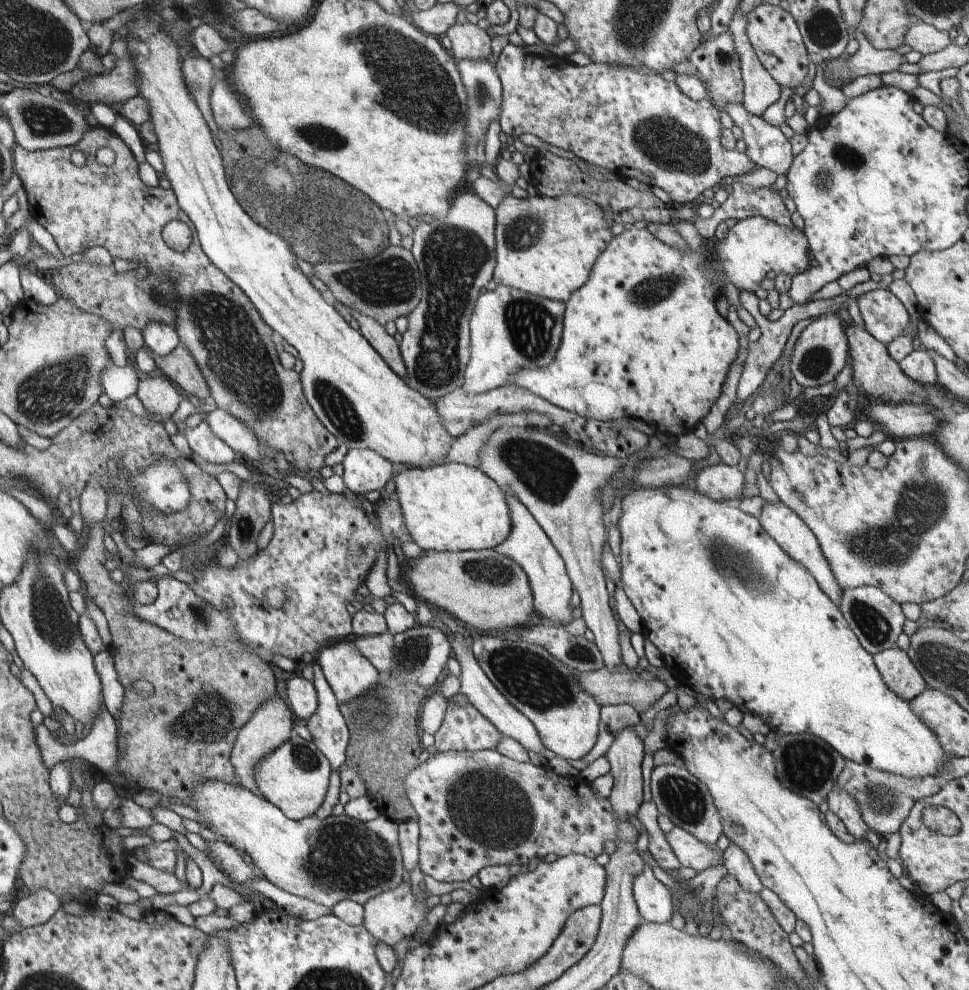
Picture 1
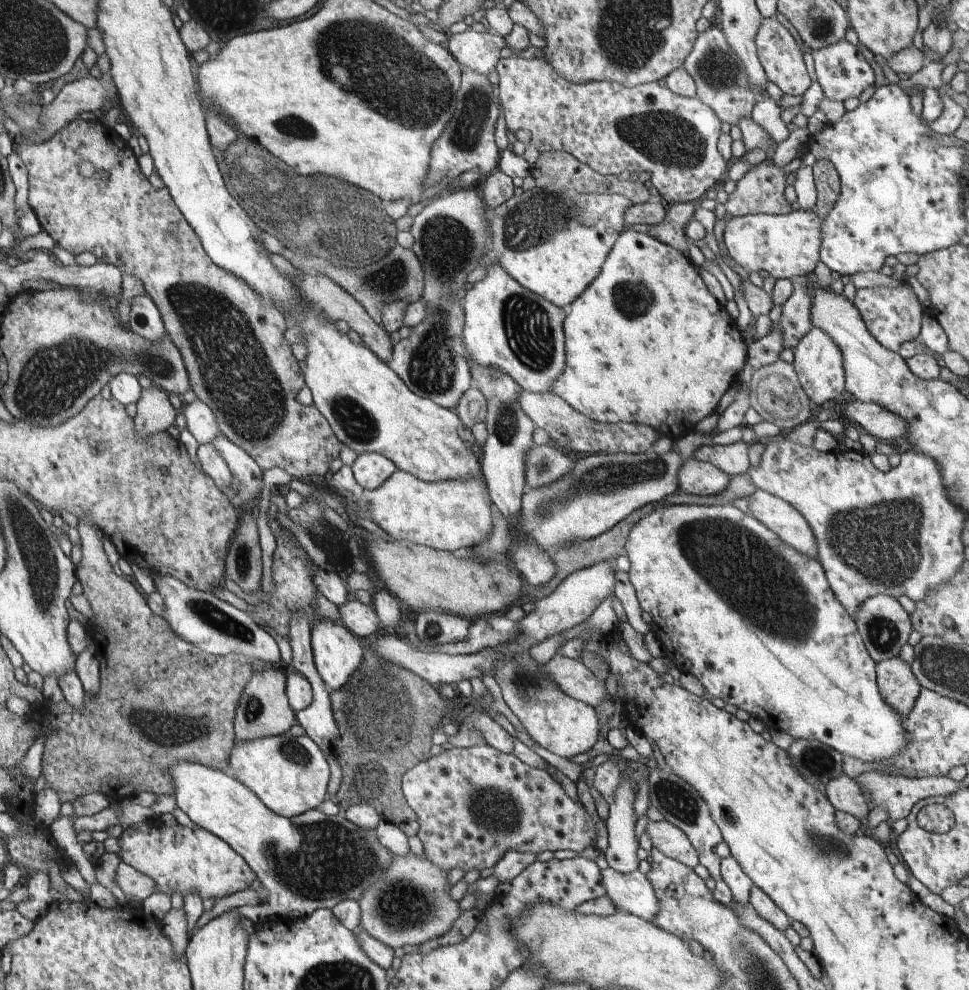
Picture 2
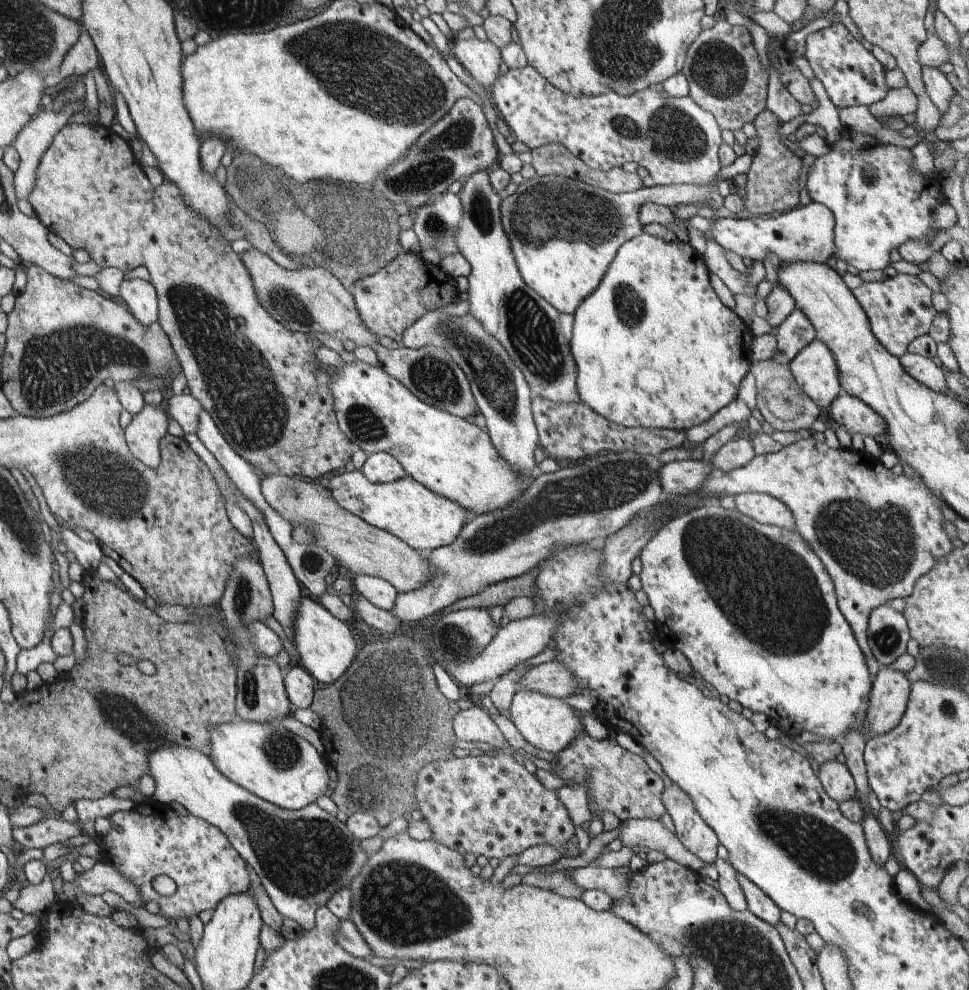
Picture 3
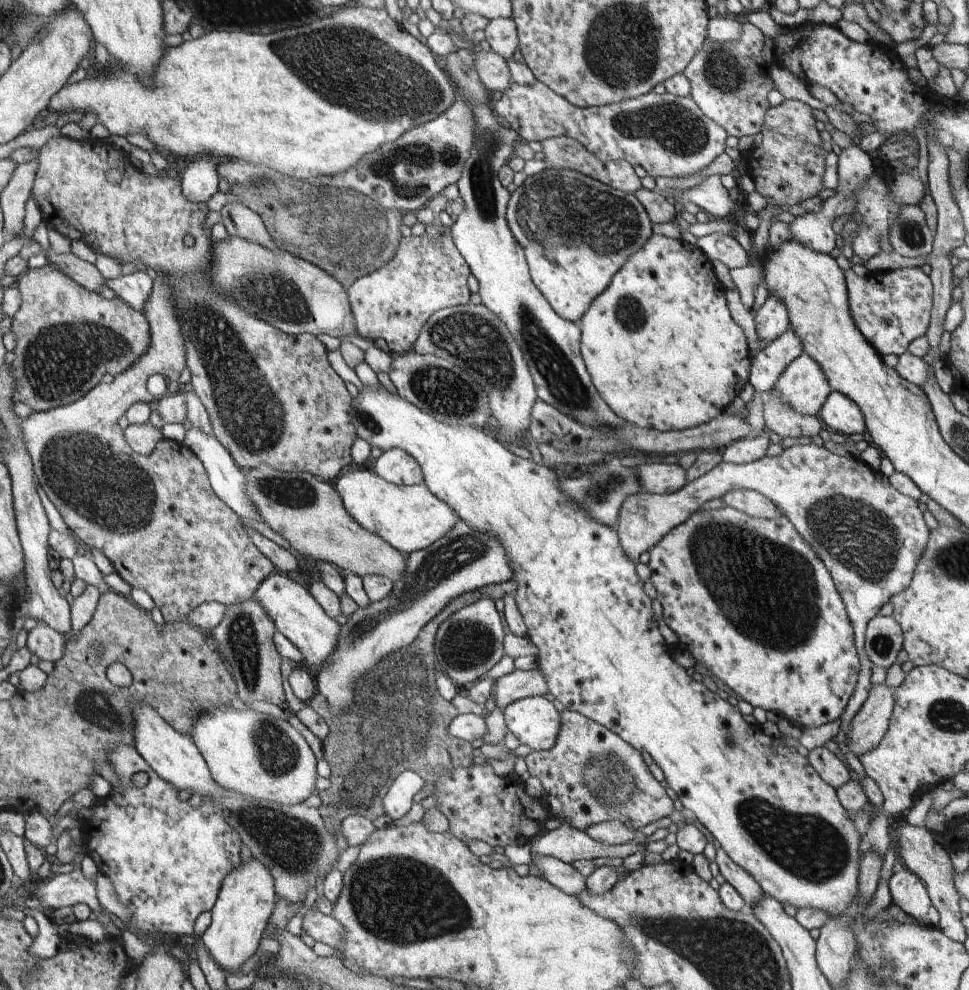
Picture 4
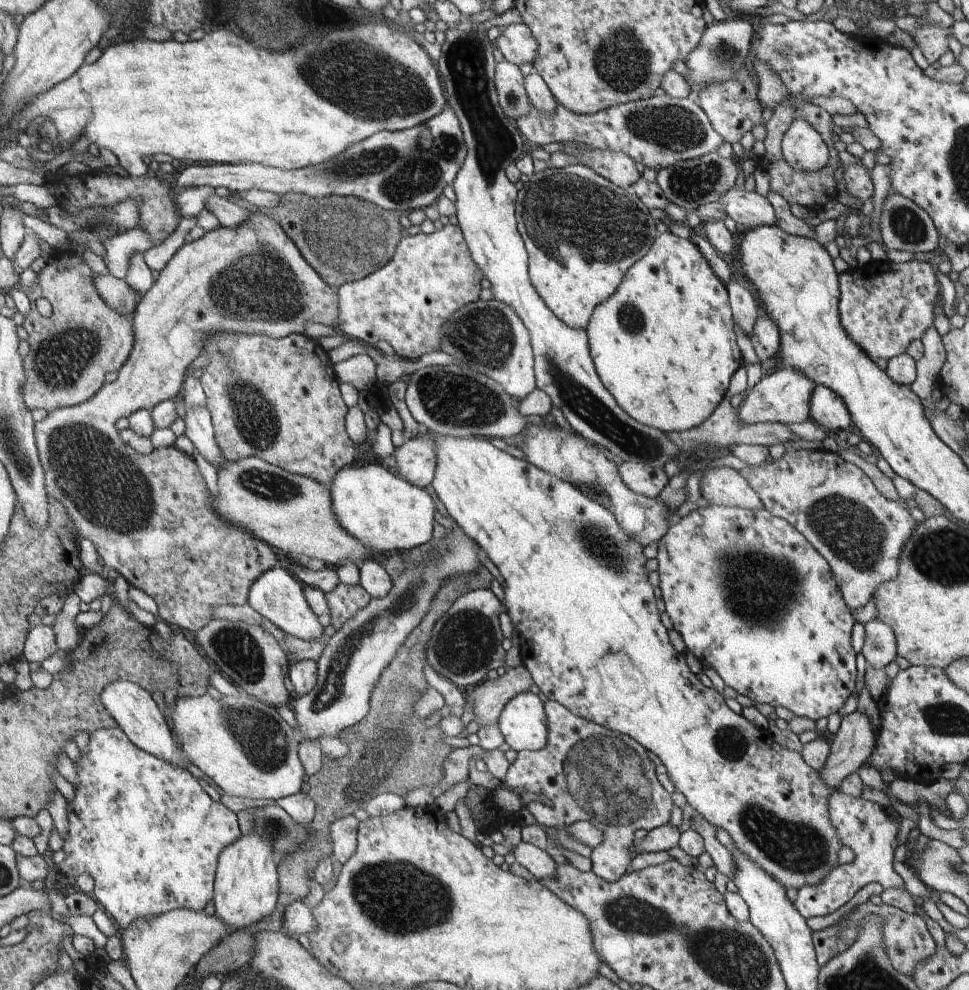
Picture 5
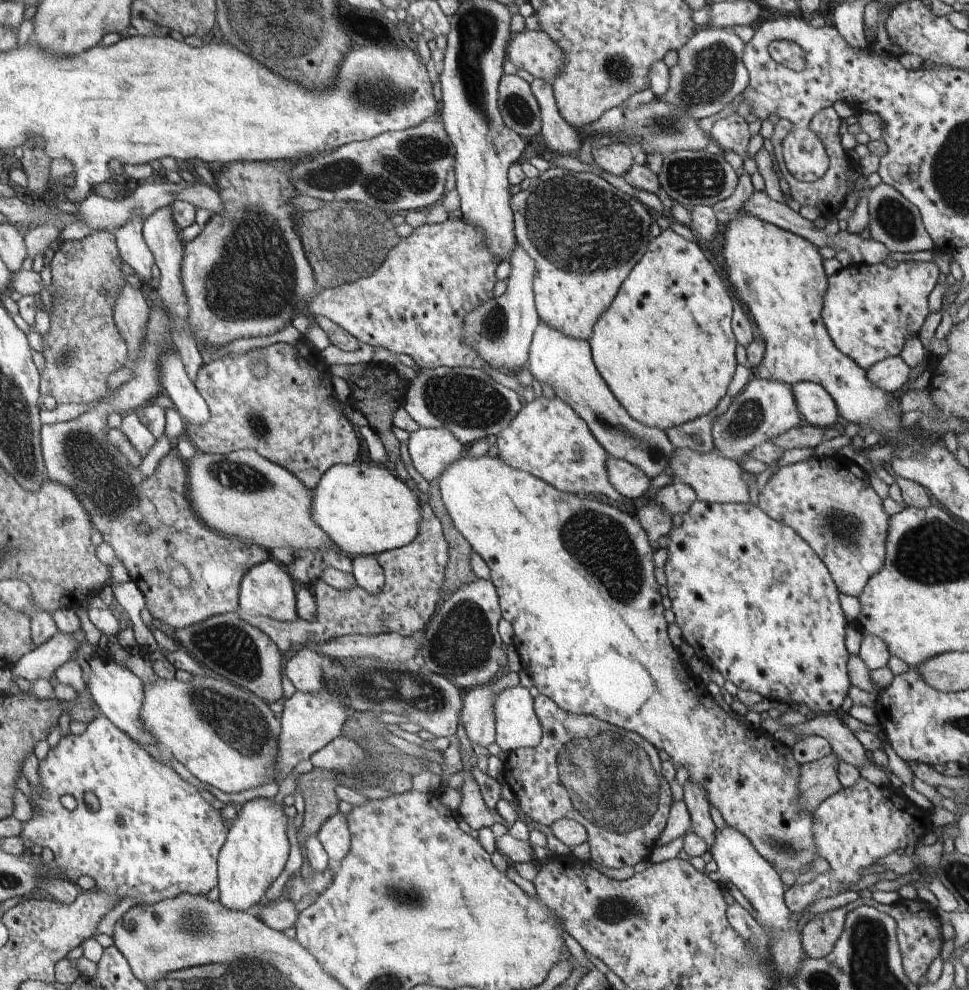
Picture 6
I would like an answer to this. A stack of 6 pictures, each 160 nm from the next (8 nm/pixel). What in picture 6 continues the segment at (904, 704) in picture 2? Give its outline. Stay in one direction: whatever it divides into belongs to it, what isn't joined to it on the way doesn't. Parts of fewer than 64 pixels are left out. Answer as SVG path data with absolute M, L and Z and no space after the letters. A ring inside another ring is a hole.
M832 752L824 759L800 765L800 804L804 808L815 810L826 798L844 790L838 780L838 764L842 760L838 754Z

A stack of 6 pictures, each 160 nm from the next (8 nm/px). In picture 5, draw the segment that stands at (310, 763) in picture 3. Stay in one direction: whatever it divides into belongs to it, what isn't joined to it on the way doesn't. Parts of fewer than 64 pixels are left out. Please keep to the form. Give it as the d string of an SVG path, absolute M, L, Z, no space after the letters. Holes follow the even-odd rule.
M241 692L238 696L224 696L220 700L216 700L216 698L212 698L210 694L202 694L202 695L191 695L190 698L180 698L179 696L176 698L176 702L172 704L172 706L167 706L170 711L170 720L172 720L172 724L174 724L174 732L176 732L178 737L178 744L182 746L182 750L185 751L186 756L190 758L190 763L194 765L194 767L200 769L208 779L214 781L216 786L219 786L224 793L230 796L239 796L242 798L250 798L254 799L264 799L264 800L275 800L278 802L280 799L284 797L290 797L294 794L300 793L304 788L302 787L302 776L304 776L304 768L302 768L302 764L300 764L300 760L298 760L298 740L294 738L294 732L292 732L292 728L280 718L280 714L274 710L274 708L270 708L270 706L264 706L261 701L256 700L254 696L247 695L245 692Z

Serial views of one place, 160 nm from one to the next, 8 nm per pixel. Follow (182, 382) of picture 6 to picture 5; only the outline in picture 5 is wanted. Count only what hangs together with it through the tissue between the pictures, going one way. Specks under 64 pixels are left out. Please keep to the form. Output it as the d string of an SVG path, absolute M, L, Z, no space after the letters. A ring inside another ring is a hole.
M186 406L186 422L185 435L190 439L194 446L194 450L202 456L209 464L220 472L222 464L224 464L225 457L216 442L216 436L213 426L213 421L207 408L190 408Z

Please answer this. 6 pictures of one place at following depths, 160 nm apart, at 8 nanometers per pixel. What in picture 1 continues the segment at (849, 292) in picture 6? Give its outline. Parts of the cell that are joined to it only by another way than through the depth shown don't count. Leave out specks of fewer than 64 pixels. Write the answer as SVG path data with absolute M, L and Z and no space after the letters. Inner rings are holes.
M870 285L857 303L865 329L882 344L889 345L911 324L908 310L890 289Z

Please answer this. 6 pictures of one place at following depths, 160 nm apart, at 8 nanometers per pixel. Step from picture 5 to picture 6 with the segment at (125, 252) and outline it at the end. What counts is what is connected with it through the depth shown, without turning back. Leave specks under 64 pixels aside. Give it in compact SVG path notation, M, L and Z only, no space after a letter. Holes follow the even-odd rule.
M167 205L166 208L156 210L145 220L142 226L142 234L143 240L154 256L155 264L160 269L161 276L155 281L155 286L160 302L164 304L164 308L170 312L170 318L173 319L173 339L176 342L177 352L180 354L180 360L184 364L184 370L186 370L188 378L192 382L196 382L198 372L204 365L204 360L202 360L200 349L194 344L194 336L188 330L190 308L188 308L186 294L182 290L182 280L180 280L180 262L182 262L182 254L184 252L182 242L178 240L178 232L176 232L176 226L174 226L172 218L171 206Z

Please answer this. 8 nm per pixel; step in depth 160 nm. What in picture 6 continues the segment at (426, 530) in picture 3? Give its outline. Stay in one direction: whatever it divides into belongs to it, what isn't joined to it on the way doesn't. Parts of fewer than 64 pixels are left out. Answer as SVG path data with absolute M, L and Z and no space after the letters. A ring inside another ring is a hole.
M356 462L350 465L338 464L331 468L313 490L313 518L332 538L334 547L350 558L358 556L377 556L384 552L410 545L421 532L422 508L408 486L392 476L384 465Z

